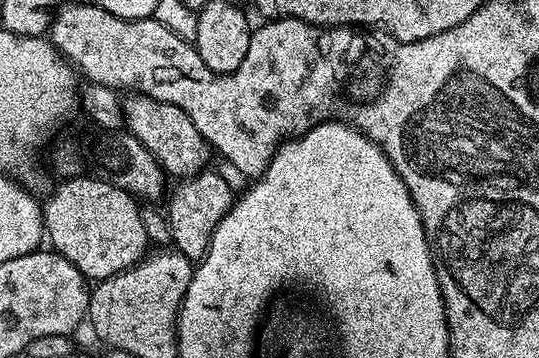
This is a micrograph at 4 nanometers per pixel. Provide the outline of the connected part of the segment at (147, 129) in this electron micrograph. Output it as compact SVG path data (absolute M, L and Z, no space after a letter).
M129 94L124 97L123 107L128 135L134 136L143 146L147 146L147 150L155 154L161 168L170 177L188 178L206 171L208 164L205 163L211 155L210 146L203 134L195 130L191 118L187 118L183 110L179 110L179 106L171 106L171 102L159 102L150 96Z

